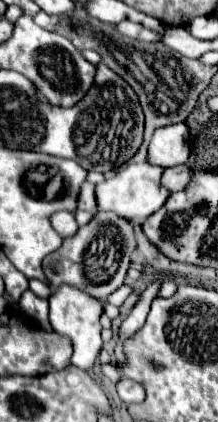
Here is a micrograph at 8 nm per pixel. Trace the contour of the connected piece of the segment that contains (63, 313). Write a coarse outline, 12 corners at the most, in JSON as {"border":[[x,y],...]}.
{"border":[[61,286],[49,296],[55,332],[89,370],[101,350],[103,302]]}

